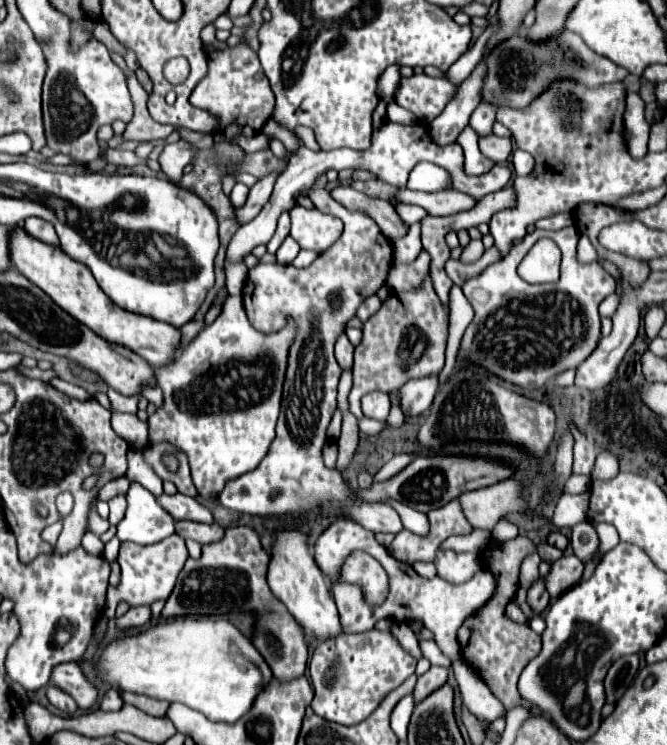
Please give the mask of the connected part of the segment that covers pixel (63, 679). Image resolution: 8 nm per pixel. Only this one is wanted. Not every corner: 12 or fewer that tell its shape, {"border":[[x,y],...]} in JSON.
{"border":[[75,662],[57,664],[49,684],[81,710],[97,702],[97,688]]}

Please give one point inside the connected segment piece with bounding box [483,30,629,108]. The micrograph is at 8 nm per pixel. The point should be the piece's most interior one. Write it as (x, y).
(519, 70)

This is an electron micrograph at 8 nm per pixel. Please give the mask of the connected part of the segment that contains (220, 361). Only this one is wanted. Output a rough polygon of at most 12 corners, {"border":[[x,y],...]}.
{"border":[[241,296],[165,368],[149,442],[187,454],[203,502],[275,436],[293,320]]}

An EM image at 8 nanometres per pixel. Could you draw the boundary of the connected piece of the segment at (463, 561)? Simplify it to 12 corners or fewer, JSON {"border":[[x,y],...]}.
{"border":[[437,552],[441,578],[461,584],[479,570],[473,552]]}

